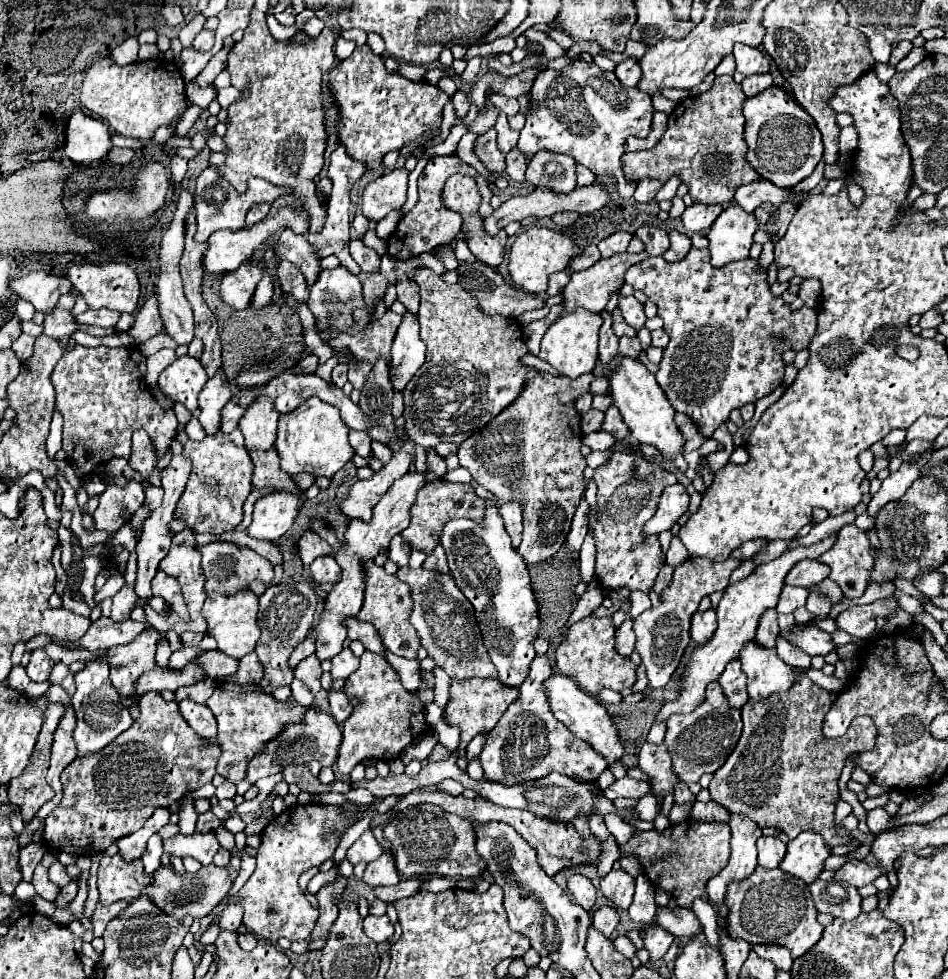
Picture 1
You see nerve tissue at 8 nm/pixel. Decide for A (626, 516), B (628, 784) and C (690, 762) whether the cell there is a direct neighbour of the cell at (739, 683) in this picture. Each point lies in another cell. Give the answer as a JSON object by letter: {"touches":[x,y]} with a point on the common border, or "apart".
{"A":"apart","B":"apart","C":{"touches":[727,696]}}

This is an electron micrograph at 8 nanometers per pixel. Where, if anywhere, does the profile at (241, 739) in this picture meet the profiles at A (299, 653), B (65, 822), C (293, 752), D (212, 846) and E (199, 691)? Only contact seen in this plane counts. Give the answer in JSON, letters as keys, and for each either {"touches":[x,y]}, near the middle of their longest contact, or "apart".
{"A":"apart","B":{"touches":[220,754]},"C":{"touches":[272,739]},"D":"apart","E":{"touches":[212,693]}}

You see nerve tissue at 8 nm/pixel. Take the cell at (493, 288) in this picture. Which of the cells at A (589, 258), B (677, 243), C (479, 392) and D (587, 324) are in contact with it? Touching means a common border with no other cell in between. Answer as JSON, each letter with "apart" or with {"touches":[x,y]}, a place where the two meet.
{"A":"apart","B":"apart","C":{"touches":[480,309]},"D":"apart"}

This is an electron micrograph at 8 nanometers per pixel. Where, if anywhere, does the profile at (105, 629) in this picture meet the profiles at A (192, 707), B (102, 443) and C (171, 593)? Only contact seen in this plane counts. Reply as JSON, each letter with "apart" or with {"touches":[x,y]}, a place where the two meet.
{"A":"apart","B":"apart","C":"apart"}

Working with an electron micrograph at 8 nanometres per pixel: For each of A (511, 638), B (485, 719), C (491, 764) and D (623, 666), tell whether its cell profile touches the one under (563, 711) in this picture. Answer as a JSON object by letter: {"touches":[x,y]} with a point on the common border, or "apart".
{"A":"apart","B":"apart","C":{"touches":[567,727]},"D":{"touches":[577,684]}}

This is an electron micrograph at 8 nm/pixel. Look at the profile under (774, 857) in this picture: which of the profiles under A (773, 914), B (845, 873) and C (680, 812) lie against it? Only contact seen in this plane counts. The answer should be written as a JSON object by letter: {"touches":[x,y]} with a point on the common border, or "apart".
{"A":{"touches":[767,868]},"B":"apart","C":"apart"}

